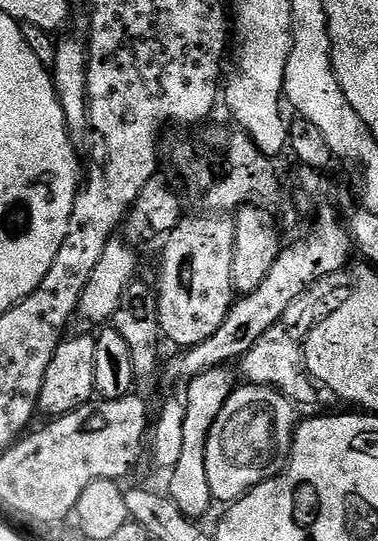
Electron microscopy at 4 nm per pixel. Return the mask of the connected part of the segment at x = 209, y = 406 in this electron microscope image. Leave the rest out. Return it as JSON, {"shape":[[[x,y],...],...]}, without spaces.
{"shape":[[[228,366],[216,367],[210,371],[204,371],[188,380],[187,388],[183,391],[186,401],[186,417],[183,424],[183,450],[180,451],[178,463],[172,468],[169,476],[169,488],[167,494],[175,501],[181,512],[188,519],[194,521],[204,520],[209,506],[214,506],[215,500],[211,493],[211,485],[207,481],[207,437],[211,425],[219,417],[223,405],[228,401],[235,390],[233,375]]]}

